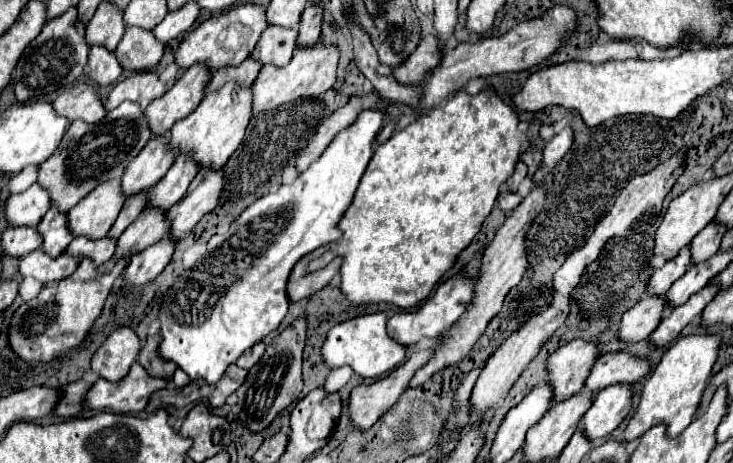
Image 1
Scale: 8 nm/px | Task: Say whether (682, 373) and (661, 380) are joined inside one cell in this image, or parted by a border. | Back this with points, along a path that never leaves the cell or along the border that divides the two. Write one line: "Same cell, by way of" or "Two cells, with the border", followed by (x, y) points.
Same cell, by way of (675, 381)

